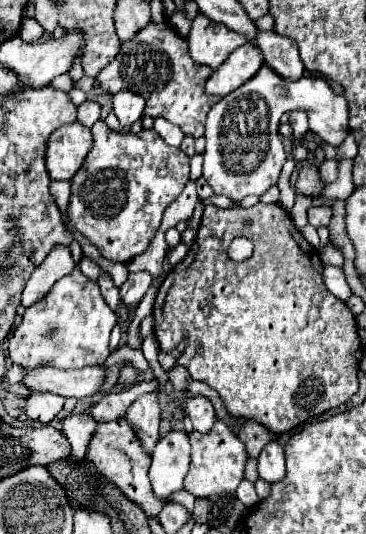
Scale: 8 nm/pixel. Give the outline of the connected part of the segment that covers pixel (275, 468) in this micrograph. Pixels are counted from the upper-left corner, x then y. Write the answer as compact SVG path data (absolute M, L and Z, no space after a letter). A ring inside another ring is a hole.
M271 440L259 456L259 476L269 484L285 478L285 450L279 440Z

